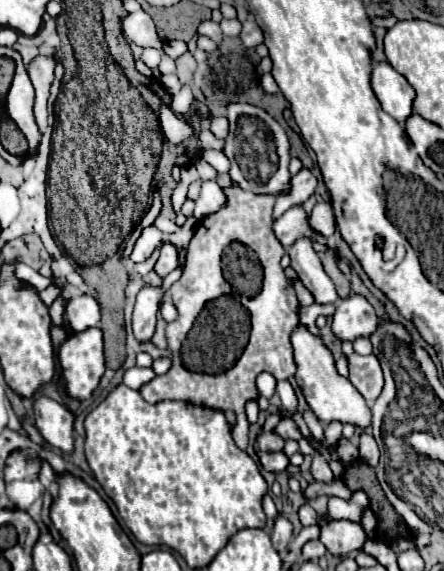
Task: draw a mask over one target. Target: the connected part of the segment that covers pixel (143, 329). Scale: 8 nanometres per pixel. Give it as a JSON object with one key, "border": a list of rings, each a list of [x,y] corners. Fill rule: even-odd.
{"border":[[[177,267],[169,277],[169,283],[163,283],[159,289],[151,289],[151,287],[143,287],[137,293],[137,301],[135,301],[135,311],[133,311],[133,333],[137,337],[137,341],[149,341],[155,333],[155,315],[159,309],[159,301],[163,297],[163,293],[177,281],[182,274],[183,267]]]}

